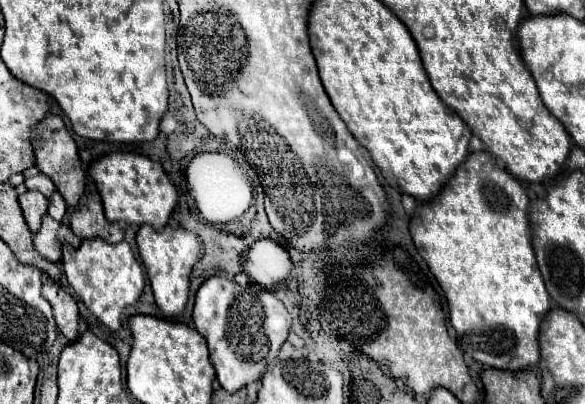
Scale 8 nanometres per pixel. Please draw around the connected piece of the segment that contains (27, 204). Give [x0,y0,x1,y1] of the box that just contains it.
[18,191,48,233]

